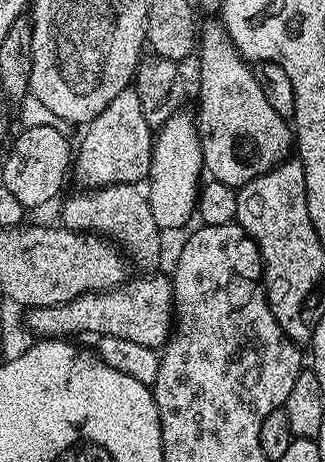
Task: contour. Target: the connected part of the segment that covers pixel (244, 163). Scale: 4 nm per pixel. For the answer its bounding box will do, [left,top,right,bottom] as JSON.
[194,19,294,189]

